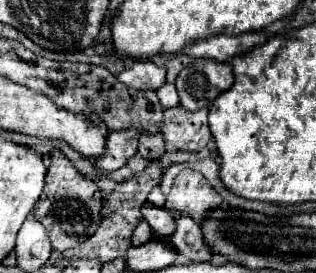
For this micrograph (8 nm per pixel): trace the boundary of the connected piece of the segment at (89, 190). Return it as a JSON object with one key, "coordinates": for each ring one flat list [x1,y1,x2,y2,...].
{"coordinates":[[60,150,50,152,50,166,52,166,52,174,60,174,60,178,52,178,52,174,46,174,44,194,40,196,40,202,36,202,36,210,32,210,32,214,48,230,52,248,68,250,94,234,96,226,100,224,102,194,96,182,84,178]]}

